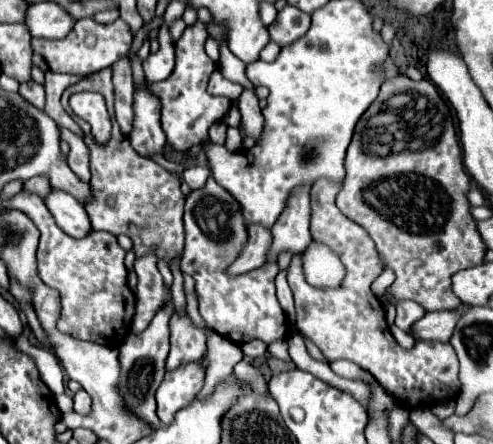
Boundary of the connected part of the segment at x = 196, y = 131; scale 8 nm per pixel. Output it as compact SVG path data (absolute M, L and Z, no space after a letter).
M196 22L194 26L186 28L182 38L174 44L176 46L176 68L174 68L172 76L164 82L156 82L156 84L148 86L148 90L162 104L160 124L162 124L162 130L166 134L166 140L180 152L186 152L188 148L192 148L192 146L200 144L202 140L206 140L208 138L208 128L214 122L220 122L230 110L230 100L228 98L212 96L206 90L210 74L216 70L216 64L204 52L206 40L208 40L208 32L206 32L204 22Z

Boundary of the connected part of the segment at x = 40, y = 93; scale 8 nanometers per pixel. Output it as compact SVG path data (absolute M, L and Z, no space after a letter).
M34 80L26 82L26 84L20 84L20 96L26 98L26 102L32 102L32 106L36 108L44 108L44 86L36 84Z

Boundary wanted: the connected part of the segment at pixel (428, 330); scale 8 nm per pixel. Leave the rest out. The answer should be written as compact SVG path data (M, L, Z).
M440 310L440 312L426 312L422 320L418 320L412 328L416 340L438 340L448 342L452 338L452 332L456 328L456 322L460 320L460 314L464 310Z

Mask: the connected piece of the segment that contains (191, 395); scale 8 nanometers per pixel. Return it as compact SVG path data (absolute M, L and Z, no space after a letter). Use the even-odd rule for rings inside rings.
M196 364L180 366L174 372L168 372L164 376L164 382L156 390L156 402L158 402L158 418L164 426L174 422L174 414L186 406L192 404L196 394L204 386L204 368Z

